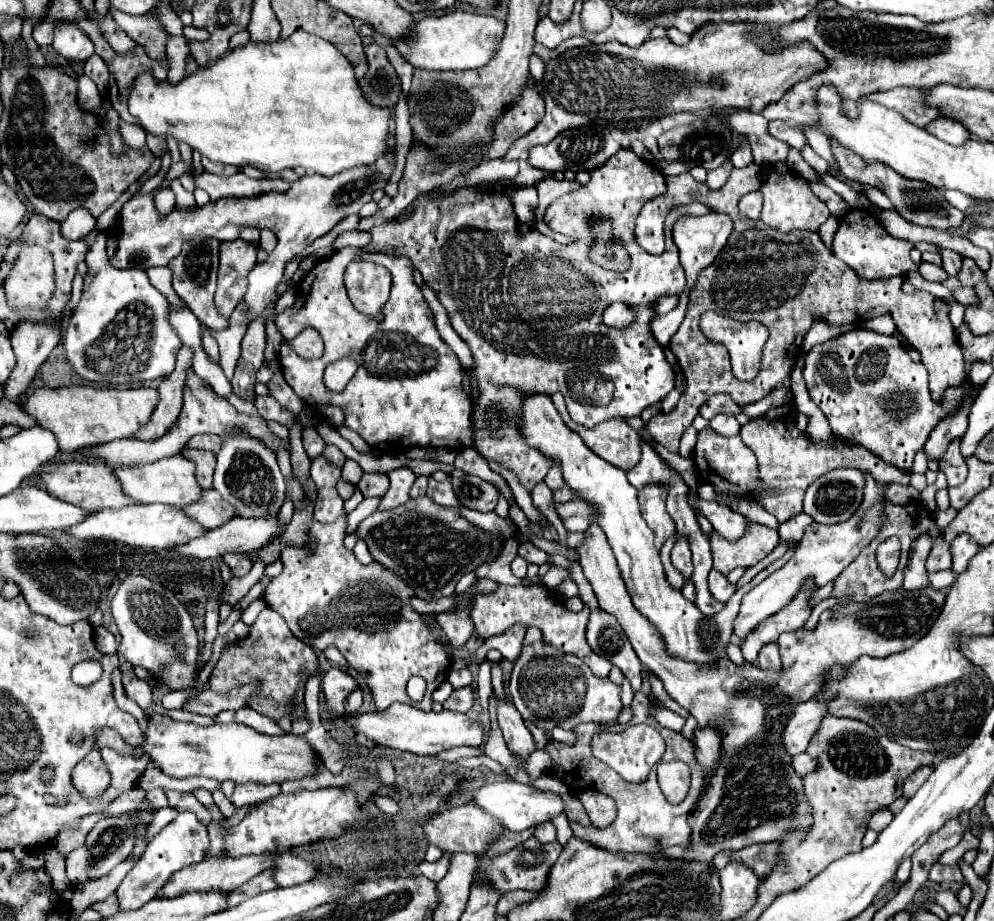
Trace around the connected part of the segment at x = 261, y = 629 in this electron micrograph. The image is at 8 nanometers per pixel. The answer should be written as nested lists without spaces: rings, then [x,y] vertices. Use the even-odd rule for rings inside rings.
[[[271,608],[263,610],[259,618],[251,624],[249,636],[247,638],[237,638],[235,642],[227,644],[221,650],[221,658],[217,666],[211,672],[209,684],[217,692],[227,692],[233,686],[247,684],[251,680],[261,682],[261,690],[257,696],[249,700],[251,708],[257,710],[263,716],[269,716],[271,720],[279,720],[285,714],[285,704],[295,698],[295,692],[301,684],[301,674],[305,672],[307,676],[313,676],[317,670],[317,654],[311,650],[305,642],[297,640],[285,620]]]

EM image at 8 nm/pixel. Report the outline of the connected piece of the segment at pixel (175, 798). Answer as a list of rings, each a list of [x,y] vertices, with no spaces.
[[[167,790],[167,798],[169,798],[169,806],[175,806],[179,812],[183,810],[189,810],[189,812],[195,812],[197,818],[203,822],[203,824],[209,824],[211,816],[207,812],[207,808],[189,792],[175,792],[175,790]]]

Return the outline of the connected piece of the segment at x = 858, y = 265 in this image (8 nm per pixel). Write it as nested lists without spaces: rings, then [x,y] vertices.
[[[849,210],[841,218],[841,226],[833,238],[835,256],[839,256],[859,276],[899,276],[917,270],[917,264],[913,264],[909,258],[911,248],[911,242],[891,236],[875,218],[875,214],[867,210]]]

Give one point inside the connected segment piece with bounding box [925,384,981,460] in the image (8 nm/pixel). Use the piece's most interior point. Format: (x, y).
(954, 426)

